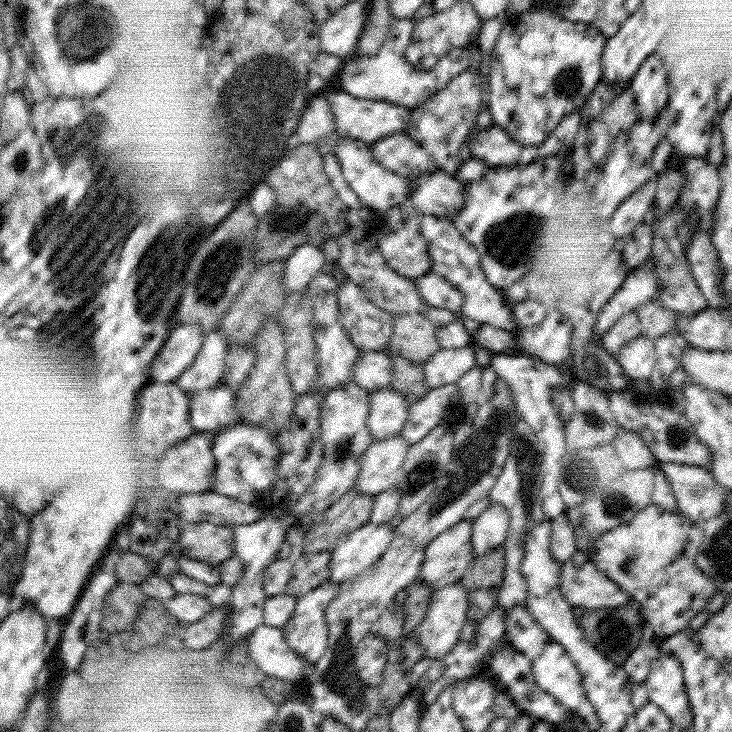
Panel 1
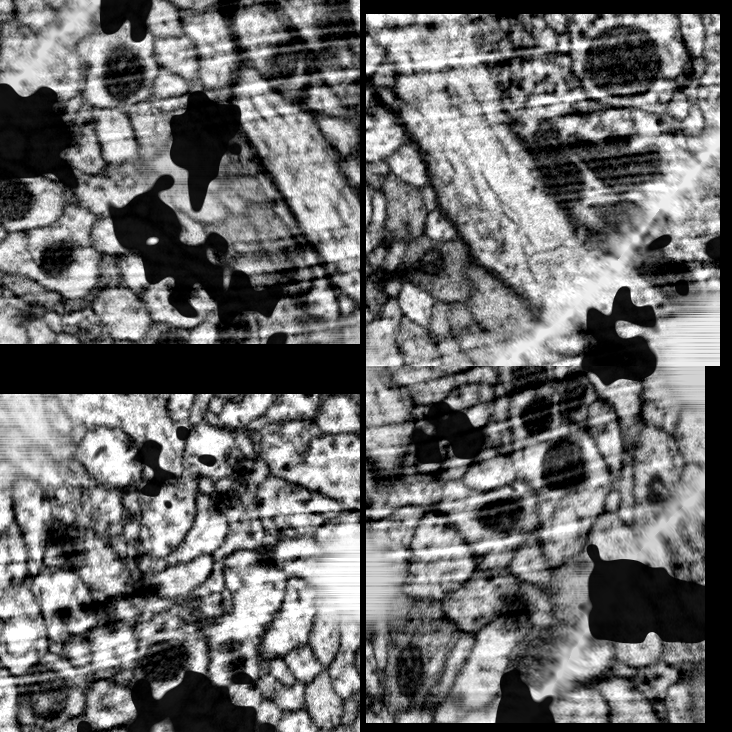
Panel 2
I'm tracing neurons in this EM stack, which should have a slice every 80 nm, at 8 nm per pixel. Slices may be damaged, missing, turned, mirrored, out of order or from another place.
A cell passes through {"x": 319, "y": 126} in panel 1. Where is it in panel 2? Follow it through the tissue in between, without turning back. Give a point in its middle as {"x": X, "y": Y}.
{"x": 408, "y": 164}

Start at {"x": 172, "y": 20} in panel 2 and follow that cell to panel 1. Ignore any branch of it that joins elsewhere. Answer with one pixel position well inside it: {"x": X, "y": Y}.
{"x": 210, "y": 409}

